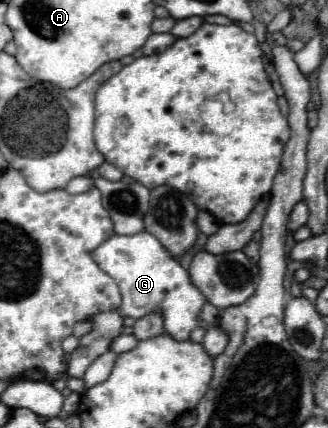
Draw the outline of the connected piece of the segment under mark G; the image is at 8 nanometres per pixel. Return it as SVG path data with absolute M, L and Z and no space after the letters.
M146 231L136 235L112 235L92 251L92 259L118 283L122 293L122 315L140 319L158 309L164 313L164 331L178 341L188 339L196 325L204 325L198 315L206 299L202 299L202 293L192 285L188 273L158 239L154 239L154 235Z

